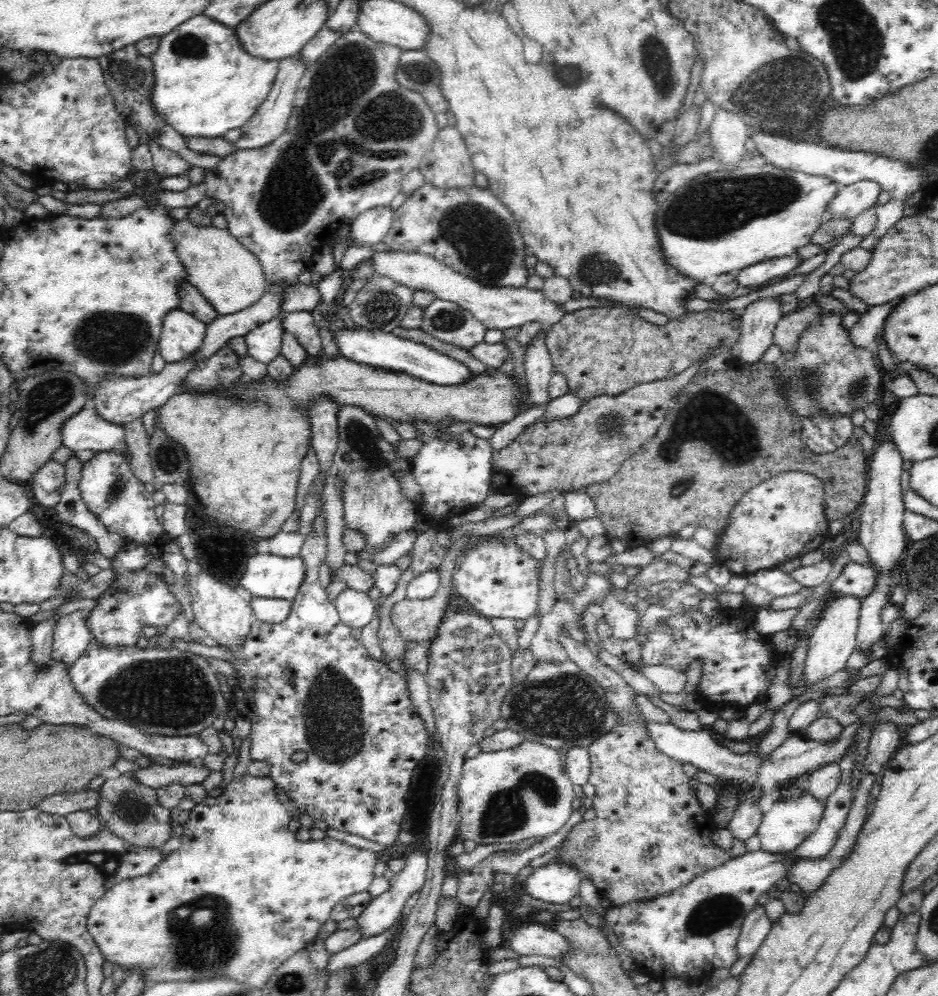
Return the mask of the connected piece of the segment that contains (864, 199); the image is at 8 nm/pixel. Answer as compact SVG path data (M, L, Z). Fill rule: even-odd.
M863 180L839 188L832 201L828 202L818 226L830 219L854 220L861 212L874 206L881 192L880 185L871 180Z

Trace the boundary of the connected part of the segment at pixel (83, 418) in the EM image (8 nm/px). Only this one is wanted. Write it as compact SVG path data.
M93 402L67 417L61 429L62 445L73 452L78 450L117 450L127 454L122 425L100 417Z

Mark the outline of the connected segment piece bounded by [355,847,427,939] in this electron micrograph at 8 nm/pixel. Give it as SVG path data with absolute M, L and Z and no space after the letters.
M412 849L410 856L405 858L405 866L401 872L395 874L390 879L390 890L384 892L381 896L374 897L370 905L366 908L365 912L357 918L356 927L358 933L361 934L361 939L370 938L370 936L378 936L386 930L390 930L397 924L397 920L401 915L405 902L408 900L413 892L421 890L422 886L426 884L427 874L427 858L426 851L422 849Z

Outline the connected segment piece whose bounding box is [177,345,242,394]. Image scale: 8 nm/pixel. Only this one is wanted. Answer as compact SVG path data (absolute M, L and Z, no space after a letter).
M224 345L213 354L193 368L178 386L178 394L188 393L192 390L211 391L224 386L230 388L234 380L241 378L242 370L238 365L238 355Z

